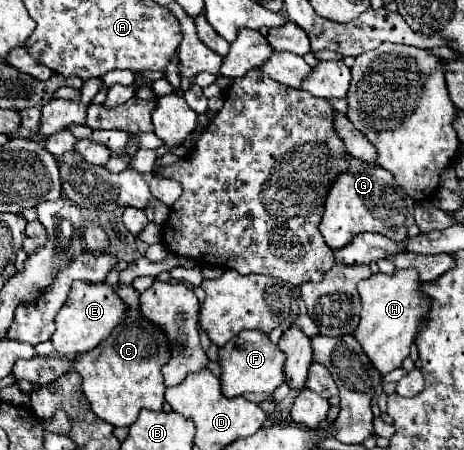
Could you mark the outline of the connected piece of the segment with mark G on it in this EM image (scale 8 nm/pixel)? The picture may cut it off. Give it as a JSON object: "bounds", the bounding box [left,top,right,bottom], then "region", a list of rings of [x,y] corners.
{"bounds":[320,157,414,249],"region":[[[348,157],[350,169],[342,173],[326,199],[324,215],[320,221],[320,233],[328,247],[342,249],[358,233],[382,233],[394,241],[402,241],[408,235],[408,227],[414,225],[414,201],[396,185],[390,171],[378,165],[366,165],[354,157]]]}

